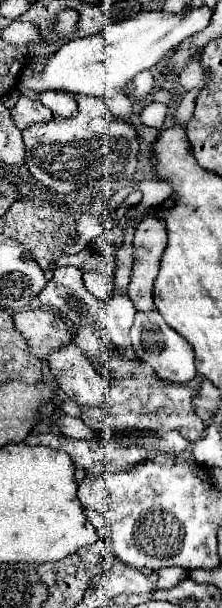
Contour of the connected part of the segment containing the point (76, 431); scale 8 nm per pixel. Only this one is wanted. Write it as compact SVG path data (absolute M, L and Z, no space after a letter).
M69 415L59 419L59 427L61 427L63 435L67 435L67 437L77 437L77 439L95 439L97 437L95 431L91 431L83 425L81 419L75 419L75 417L69 417Z

